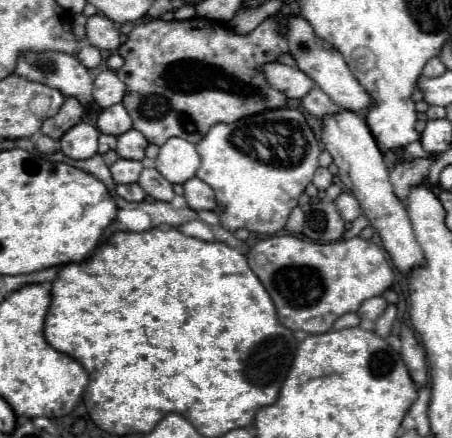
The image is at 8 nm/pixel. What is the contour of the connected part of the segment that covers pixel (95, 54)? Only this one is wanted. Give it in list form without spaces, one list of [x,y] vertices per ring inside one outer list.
[[[84,45],[84,47],[78,51],[76,57],[78,57],[80,63],[82,63],[84,67],[88,67],[88,69],[98,67],[98,63],[100,63],[100,51],[98,51],[96,47],[92,47],[92,45]]]

